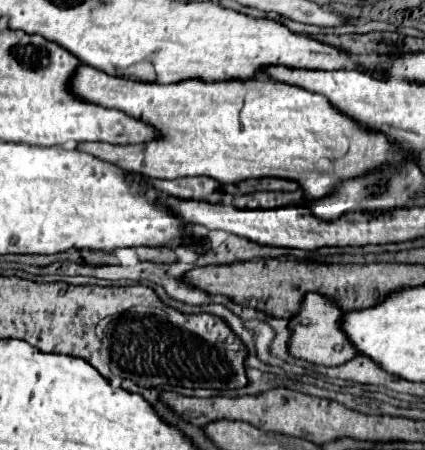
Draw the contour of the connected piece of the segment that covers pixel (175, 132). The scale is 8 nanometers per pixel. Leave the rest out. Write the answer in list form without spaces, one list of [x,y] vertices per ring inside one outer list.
[[[79,65],[75,69],[75,73],[69,79],[69,91],[73,95],[77,95],[77,99],[85,101],[85,103],[95,103],[101,107],[109,107],[109,109],[119,109],[123,113],[127,113],[129,117],[137,117],[143,119],[145,123],[149,123],[159,135],[153,141],[141,143],[141,145],[111,145],[111,143],[79,143],[79,151],[91,153],[97,159],[111,163],[111,165],[119,165],[119,169],[123,169],[125,173],[137,173],[137,175],[147,175],[147,177],[157,177],[157,179],[177,179],[177,177],[189,177],[189,175],[207,175],[217,179],[219,183],[239,183],[243,179],[251,179],[251,177],[285,177],[285,179],[295,179],[301,183],[305,197],[307,199],[319,199],[325,197],[325,193],[331,193],[333,187],[337,185],[337,181],[341,179],[351,179],[357,175],[367,173],[369,169],[381,165],[383,161],[395,161],[399,157],[409,157],[403,149],[389,145],[389,141],[385,139],[385,135],[373,133],[373,131],[365,131],[361,125],[357,125],[355,121],[351,121],[349,117],[345,117],[343,113],[339,113],[325,97],[307,93],[299,87],[291,87],[291,85],[283,85],[277,81],[269,81],[269,79],[253,79],[253,81],[201,81],[201,79],[189,79],[189,81],[177,81],[177,83],[157,83],[157,81],[133,81],[133,79],[125,79],[125,77],[111,77],[99,69],[93,69],[89,65]]]

